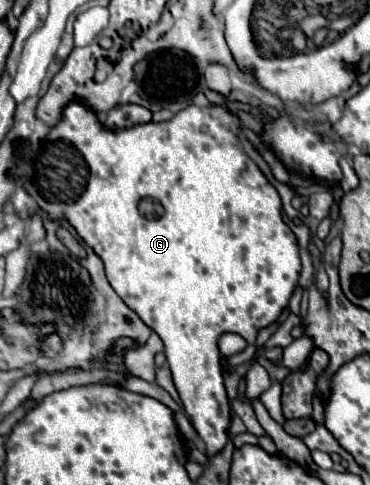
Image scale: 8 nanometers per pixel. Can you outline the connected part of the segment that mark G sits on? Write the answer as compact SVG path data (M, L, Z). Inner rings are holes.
M71 99L67 103L67 107L63 109L61 121L49 129L47 137L52 142L57 141L57 139L65 139L65 141L73 143L81 151L81 155L85 155L85 163L89 163L89 187L85 187L85 195L81 195L81 199L73 201L71 205L67 205L67 203L39 203L39 199L35 199L37 205L47 213L49 219L53 219L53 221L67 219L75 227L77 235L105 263L105 273L107 273L107 279L109 279L111 287L115 289L115 293L125 301L125 305L129 309L133 309L143 319L145 325L149 325L163 339L165 355L167 355L167 361L169 361L169 367L171 367L173 381L175 381L175 387L179 391L181 403L185 407L185 413L189 415L193 427L197 429L201 441L207 447L207 453L211 453L211 455L219 453L225 447L227 437L229 437L229 415L231 415L229 399L227 399L225 385L223 385L223 373L221 373L221 365L219 365L217 339L219 339L221 333L231 331L231 333L241 335L247 343L253 345L255 339L257 339L257 333L259 333L259 319L261 321L265 319L265 327L267 327L281 315L283 307L287 307L287 303L289 303L289 297L291 297L291 293L293 293L293 289L297 285L299 271L301 271L297 239L291 233L291 229L283 223L283 217L281 217L281 197L279 197L277 189L269 183L269 179L261 173L261 169L241 151L239 139L237 139L237 133L233 131L233 127L239 129L241 121L239 121L237 113L229 111L225 105L211 105L211 107L189 105L187 109L179 111L169 121L161 121L161 123L151 121L151 123L139 123L139 125L125 127L125 129L109 129L109 127L103 127L103 123L99 121L97 111L87 107L81 99ZM143 197L157 199L163 205L165 213L159 219L147 219L147 223L145 223L145 217L141 217L141 213L139 213L139 201Z

